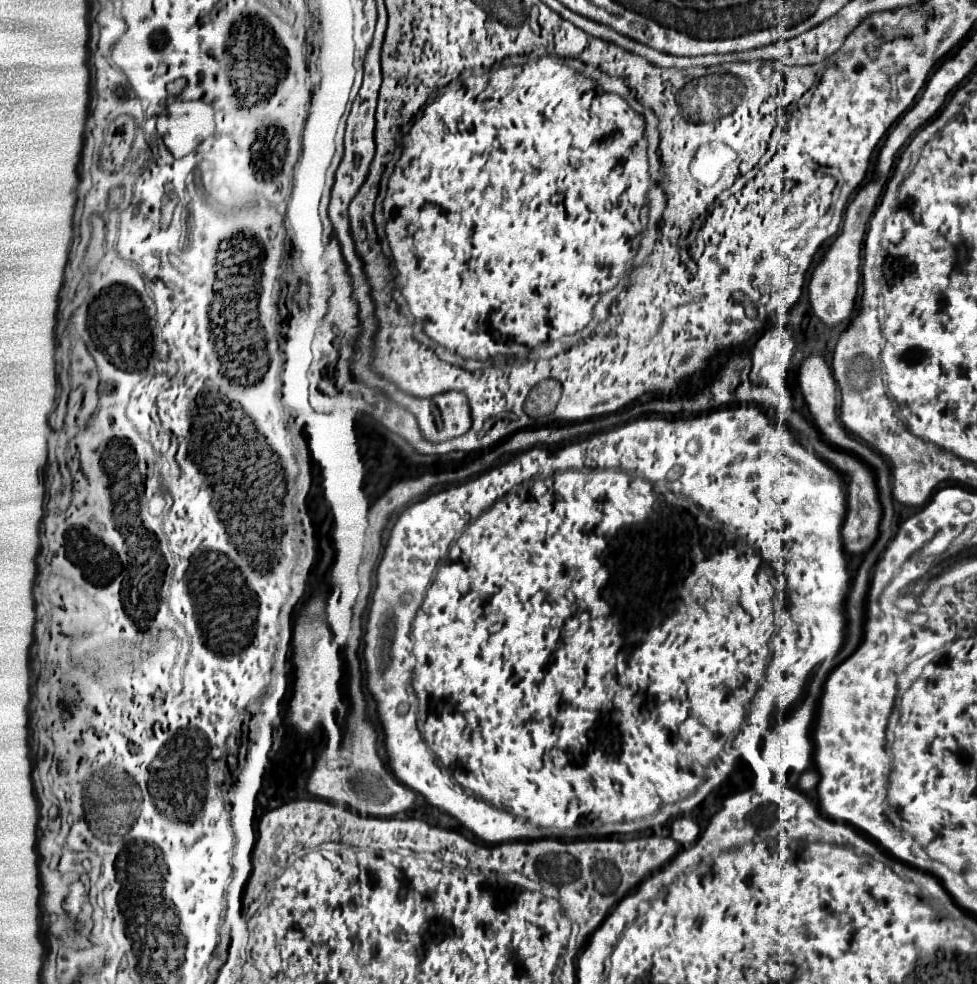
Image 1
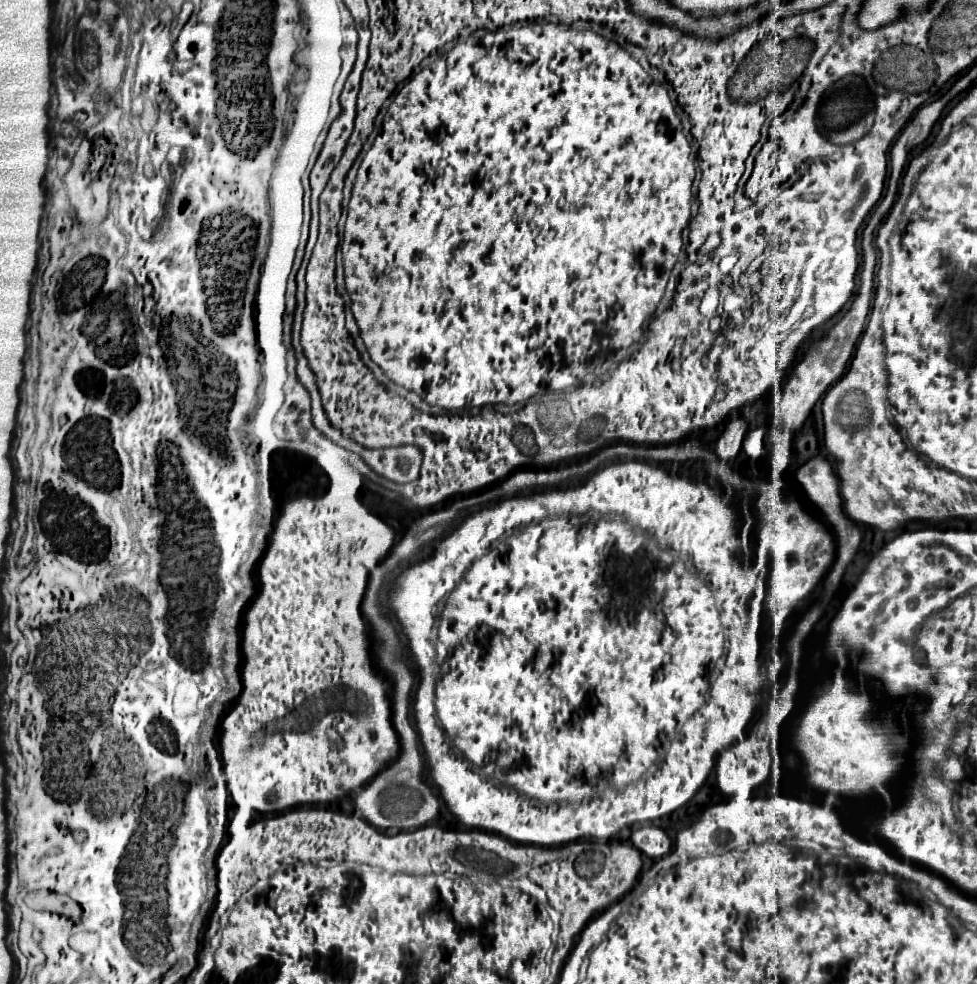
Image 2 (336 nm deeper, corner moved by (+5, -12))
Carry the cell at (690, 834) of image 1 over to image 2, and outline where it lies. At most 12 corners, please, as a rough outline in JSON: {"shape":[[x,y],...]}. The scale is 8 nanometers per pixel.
{"shape":[[656,826],[632,832],[632,844],[650,858],[670,852],[670,840]]}

